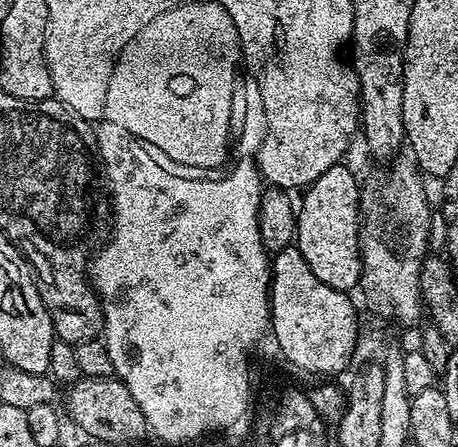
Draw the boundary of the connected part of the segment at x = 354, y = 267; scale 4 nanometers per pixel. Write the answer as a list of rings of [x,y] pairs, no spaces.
[[[341,162],[330,166],[326,174],[322,174],[312,184],[309,184],[303,193],[304,201],[299,201],[298,211],[296,214],[296,238],[294,246],[306,258],[306,266],[314,270],[318,282],[326,282],[339,292],[348,292],[355,289],[360,282],[363,262],[360,260],[360,195],[361,181],[356,181],[356,176],[347,168],[347,163]]]

